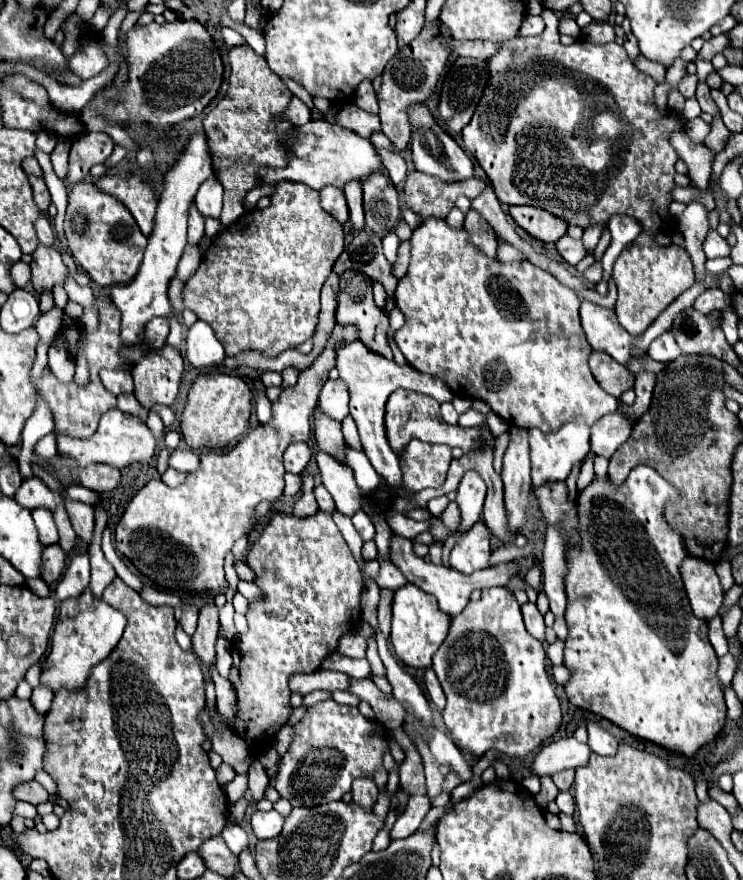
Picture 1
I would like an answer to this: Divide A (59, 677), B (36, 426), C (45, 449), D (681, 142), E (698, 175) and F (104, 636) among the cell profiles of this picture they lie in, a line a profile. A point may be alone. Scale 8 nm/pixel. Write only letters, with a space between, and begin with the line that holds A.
A F
B
C
D E

